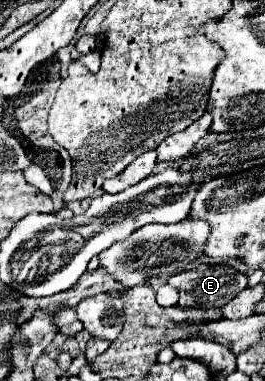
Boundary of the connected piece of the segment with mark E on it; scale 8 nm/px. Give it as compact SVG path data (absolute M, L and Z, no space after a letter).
M197 265L191 271L181 271L177 275L169 277L169 285L179 291L179 303L181 307L203 307L203 309L219 309L225 303L229 303L239 291L247 287L247 275L241 271L235 271L229 265Z

